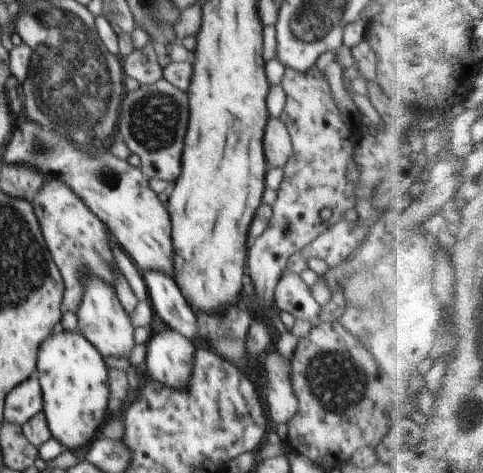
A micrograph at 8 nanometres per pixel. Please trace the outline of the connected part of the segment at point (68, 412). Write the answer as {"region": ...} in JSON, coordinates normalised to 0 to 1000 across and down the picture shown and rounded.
{"region":[[[124,691],[83,729],[77,782],[89,833],[87,869],[108,926],[133,949],[182,943],[215,899],[228,827],[224,778],[211,757],[180,715]]]}

